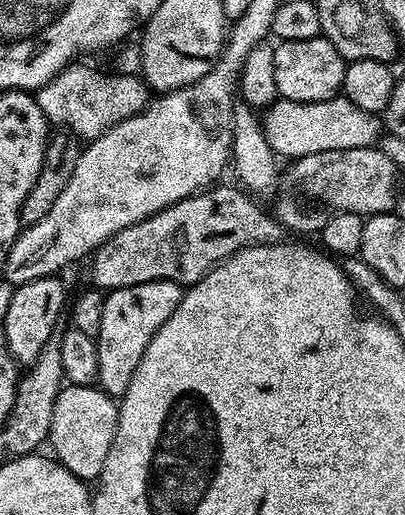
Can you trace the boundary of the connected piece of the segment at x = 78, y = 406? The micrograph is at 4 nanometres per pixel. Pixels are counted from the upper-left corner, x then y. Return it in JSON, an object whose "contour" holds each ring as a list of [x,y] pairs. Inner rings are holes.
{"contour":[[[83,385],[62,386],[59,397],[55,397],[55,409],[51,412],[51,429],[47,440],[48,446],[53,446],[52,454],[57,462],[63,464],[75,477],[86,481],[96,481],[101,477],[101,470],[107,461],[107,453],[111,453],[111,445],[115,441],[117,432],[117,408],[118,400],[102,391],[94,385],[84,387]]]}

